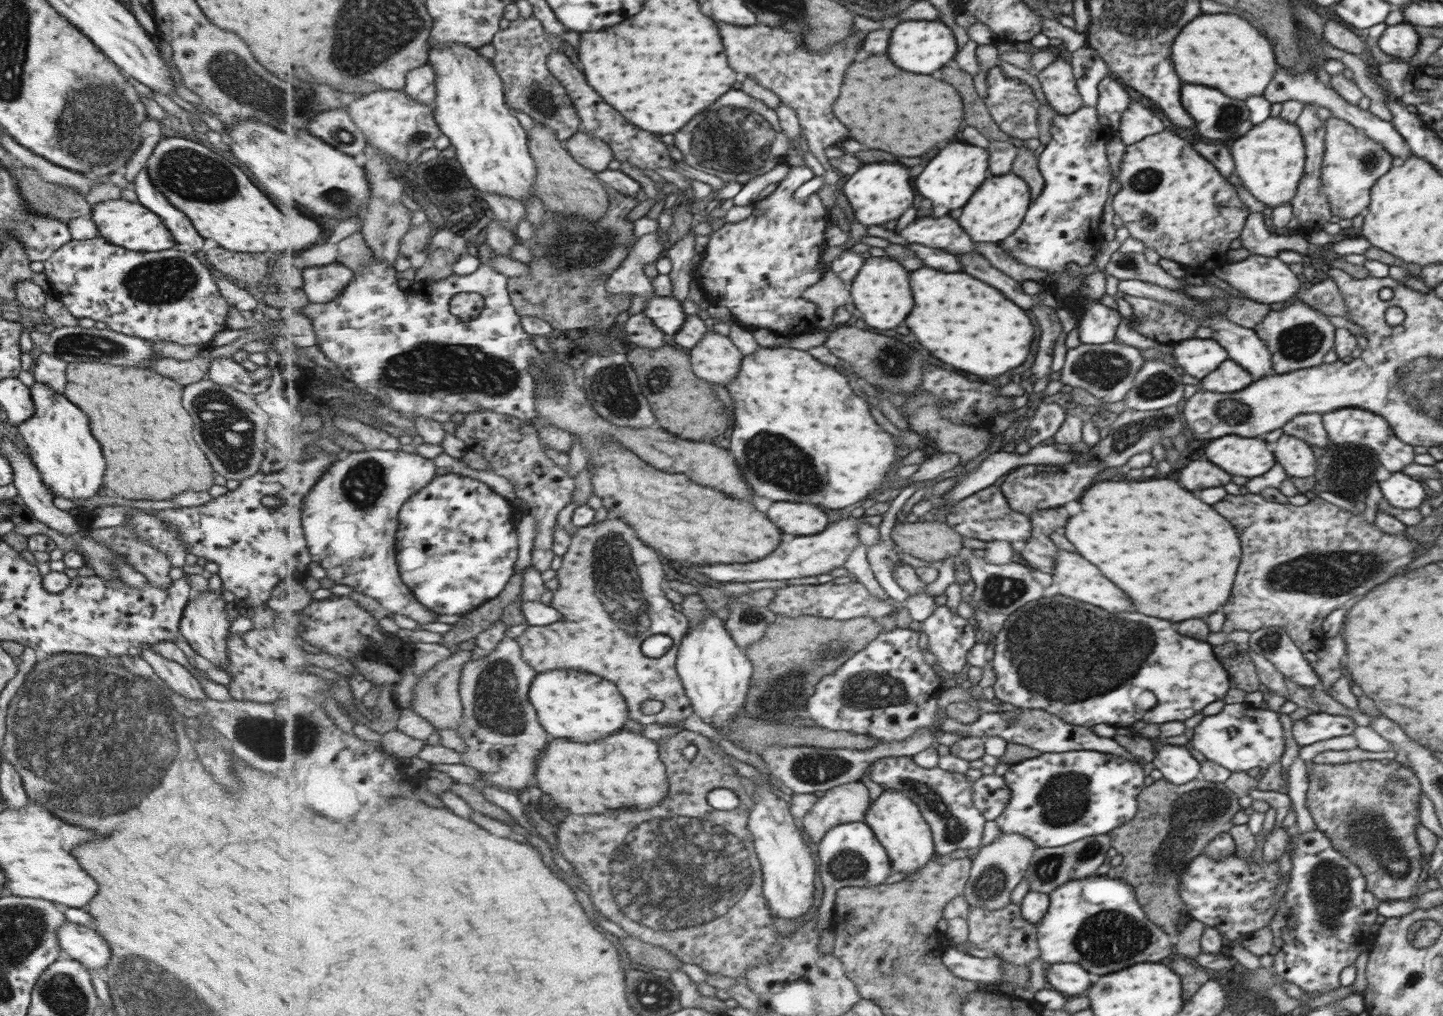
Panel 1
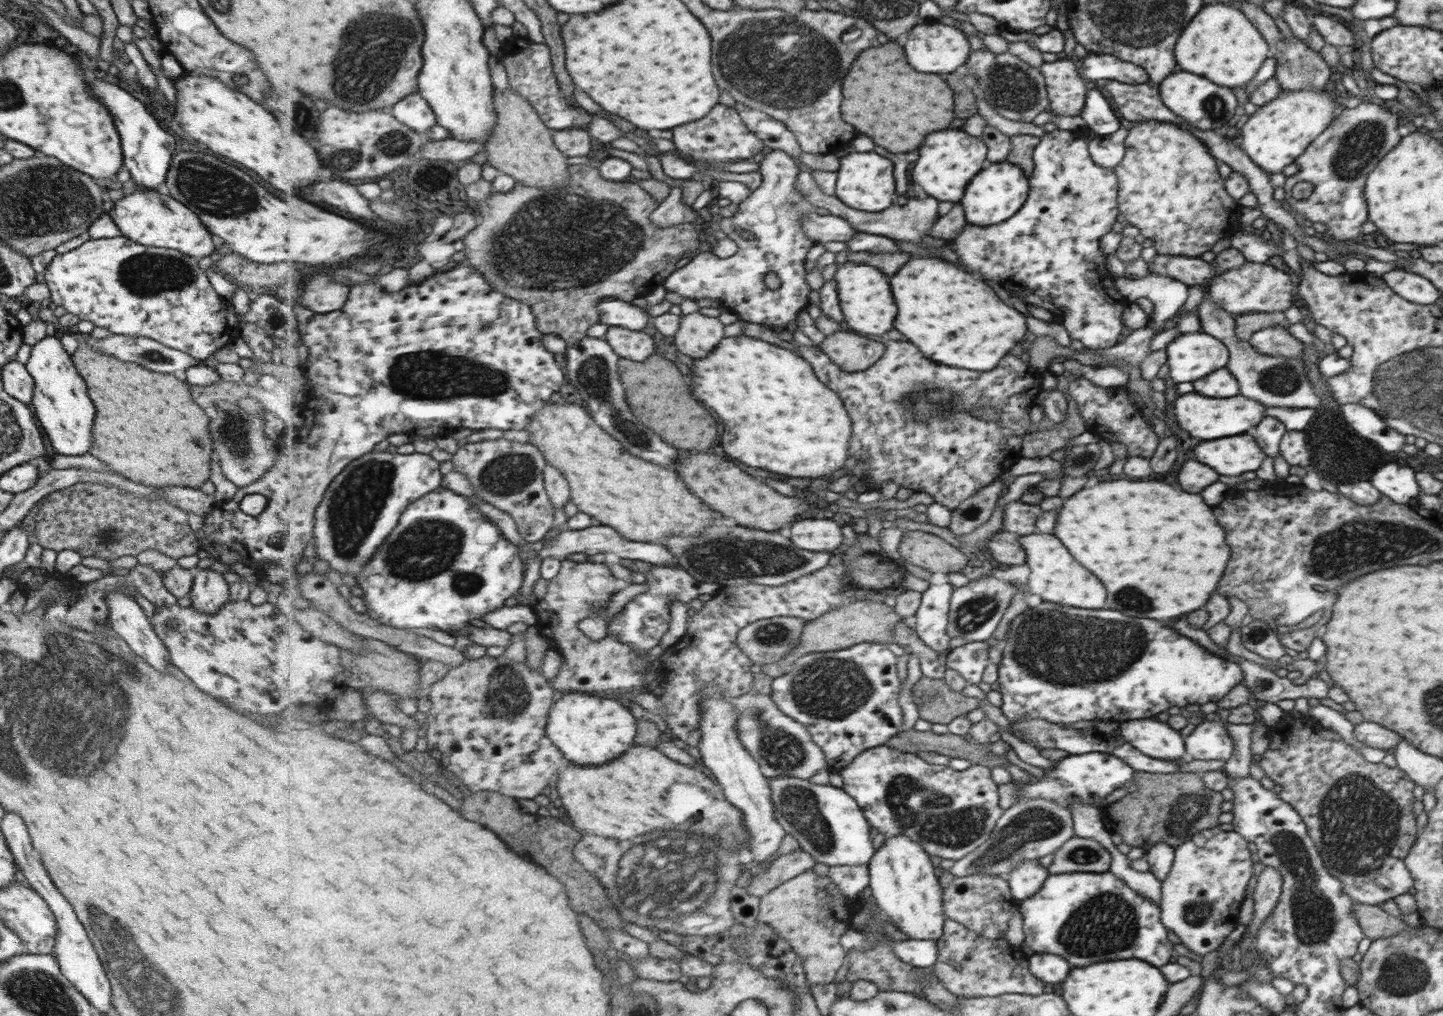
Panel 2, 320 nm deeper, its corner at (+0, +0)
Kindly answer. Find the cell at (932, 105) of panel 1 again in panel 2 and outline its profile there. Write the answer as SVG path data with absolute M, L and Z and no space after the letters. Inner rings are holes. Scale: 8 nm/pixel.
M893 42L865 50L847 74L843 92L843 108L859 108L855 112L859 118L853 118L849 124L855 124L879 146L889 148L889 152L911 152L923 144L929 132L953 128L953 124L957 124L955 96L947 82L937 74L917 72L907 62L905 48Z

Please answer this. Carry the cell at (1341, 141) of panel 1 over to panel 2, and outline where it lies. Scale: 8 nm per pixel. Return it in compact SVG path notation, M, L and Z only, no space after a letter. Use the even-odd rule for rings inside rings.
M1361 103L1355 108L1345 107L1337 115L1337 120L1329 123L1329 132L1320 132L1317 140L1313 139L1313 144L1309 143L1309 152L1305 156L1299 156L1294 163L1297 165L1297 172L1291 176L1286 176L1284 182L1284 201L1285 206L1293 213L1303 214L1311 222L1321 222L1325 224L1325 231L1322 236L1333 242L1351 242L1351 236L1355 238L1359 232L1357 228L1365 222L1365 200L1363 200L1363 187L1365 176L1373 170L1373 166L1399 142L1399 134L1395 132L1397 126L1396 110L1393 114L1385 112L1375 104ZM1297 182L1311 182L1313 190L1305 200L1297 200L1292 197L1292 188Z

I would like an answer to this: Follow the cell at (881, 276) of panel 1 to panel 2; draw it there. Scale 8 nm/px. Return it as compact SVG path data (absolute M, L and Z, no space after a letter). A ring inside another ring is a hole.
M846 261L842 265L838 265L835 274L837 276L834 275L833 278L837 280L837 290L839 290L841 308L845 312L845 320L855 332L881 336L895 328L897 304L895 304L887 274L883 274L881 270L877 270L873 266L855 264L853 261Z

